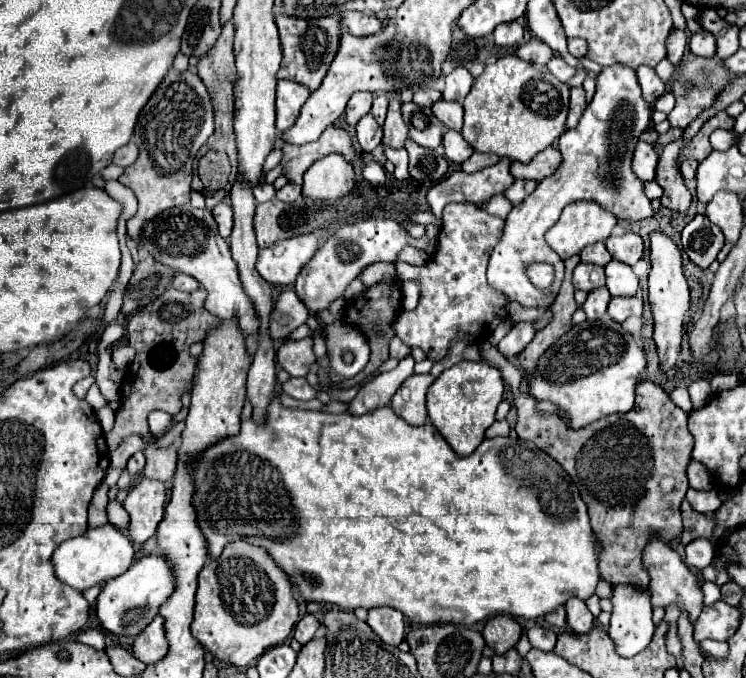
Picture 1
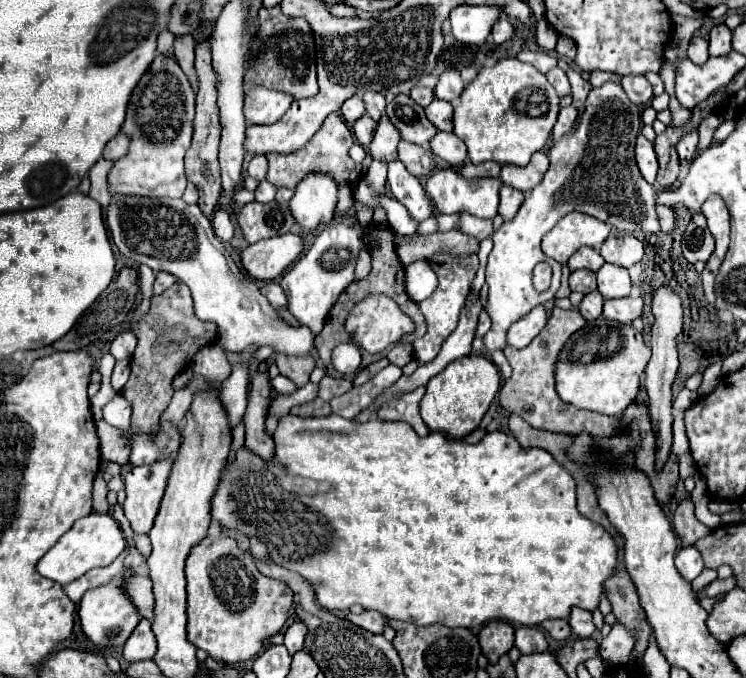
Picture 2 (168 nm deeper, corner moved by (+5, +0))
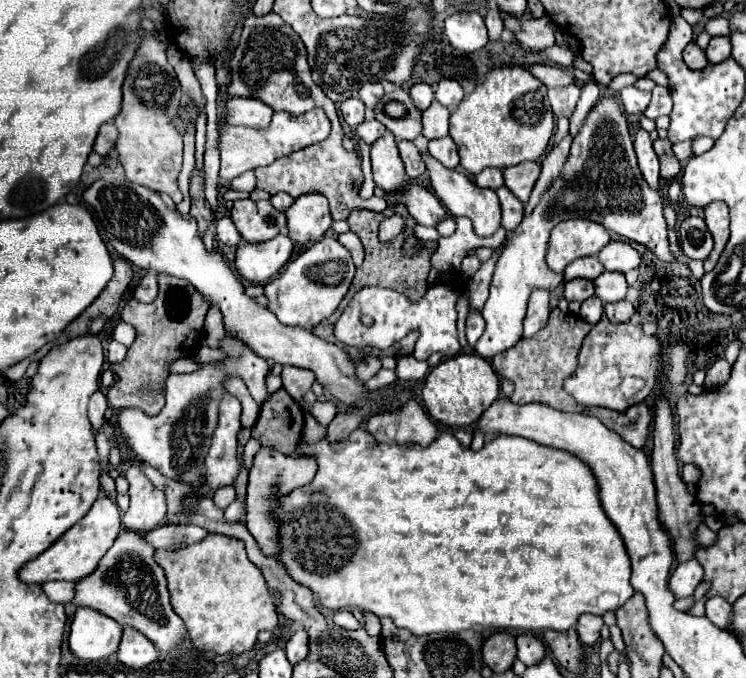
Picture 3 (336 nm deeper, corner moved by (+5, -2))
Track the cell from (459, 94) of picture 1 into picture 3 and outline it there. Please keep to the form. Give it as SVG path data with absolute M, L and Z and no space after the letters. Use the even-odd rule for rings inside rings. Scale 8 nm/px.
M445 78L439 82L437 86L437 92L435 92L435 98L447 106L449 110L457 108L457 104L463 100L463 88L457 80L451 80L451 78Z

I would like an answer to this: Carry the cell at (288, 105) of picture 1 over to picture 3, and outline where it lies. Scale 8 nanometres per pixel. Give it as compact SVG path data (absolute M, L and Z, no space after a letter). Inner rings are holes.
M235 96L225 102L225 114L227 114L227 124L267 128L271 124L273 110L267 104L261 104L261 100Z

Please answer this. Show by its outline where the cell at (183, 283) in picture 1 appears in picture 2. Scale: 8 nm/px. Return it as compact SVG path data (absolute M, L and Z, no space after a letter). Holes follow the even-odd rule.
M159 272L159 274L155 276L155 282L153 282L153 294L157 296L157 294L161 294L163 290L167 290L169 286L173 286L173 280L177 280L177 278L169 276L167 272Z

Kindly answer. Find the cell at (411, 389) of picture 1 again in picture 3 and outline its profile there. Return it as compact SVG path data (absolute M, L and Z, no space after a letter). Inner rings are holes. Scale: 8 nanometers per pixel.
M407 400L399 410L373 414L365 428L379 442L387 444L417 442L421 446L429 446L437 438L437 426L415 400Z

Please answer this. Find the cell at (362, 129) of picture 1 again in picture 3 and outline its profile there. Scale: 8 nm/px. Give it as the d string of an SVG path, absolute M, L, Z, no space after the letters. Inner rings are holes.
M365 120L361 126L355 128L355 132L365 144L373 144L379 136L383 136L385 126L379 120Z

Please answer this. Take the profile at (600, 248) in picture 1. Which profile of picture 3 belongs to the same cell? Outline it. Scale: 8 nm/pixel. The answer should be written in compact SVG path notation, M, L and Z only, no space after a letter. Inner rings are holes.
M585 256L585 258L573 260L573 262L565 268L563 276L565 276L565 280L573 280L573 278L595 280L601 272L603 272L603 266L601 266L601 262L597 260L597 256Z

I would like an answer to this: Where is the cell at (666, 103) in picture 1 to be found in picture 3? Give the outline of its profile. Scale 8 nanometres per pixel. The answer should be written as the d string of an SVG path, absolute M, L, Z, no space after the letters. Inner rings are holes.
M655 86L653 88L653 100L651 104L647 106L647 110L643 112L647 118L655 120L657 116L663 116L663 114L669 114L671 112L671 96L669 96L669 90L667 88L661 88L661 86Z

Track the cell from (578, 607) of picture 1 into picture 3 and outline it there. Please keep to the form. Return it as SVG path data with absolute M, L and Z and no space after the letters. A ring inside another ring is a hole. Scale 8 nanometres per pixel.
M581 614L577 620L577 634L579 640L587 646L595 644L599 640L599 630L603 626L601 616L593 616L593 614Z

